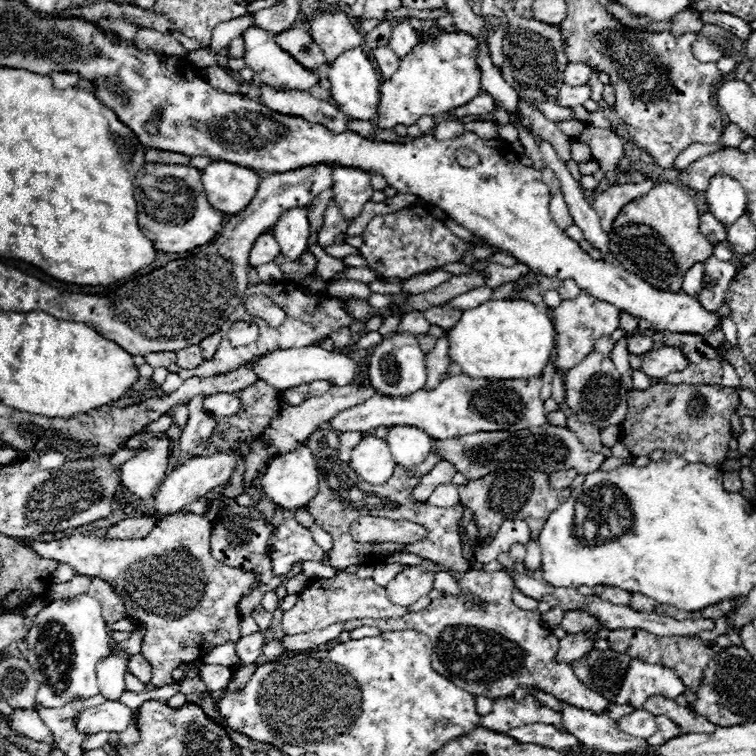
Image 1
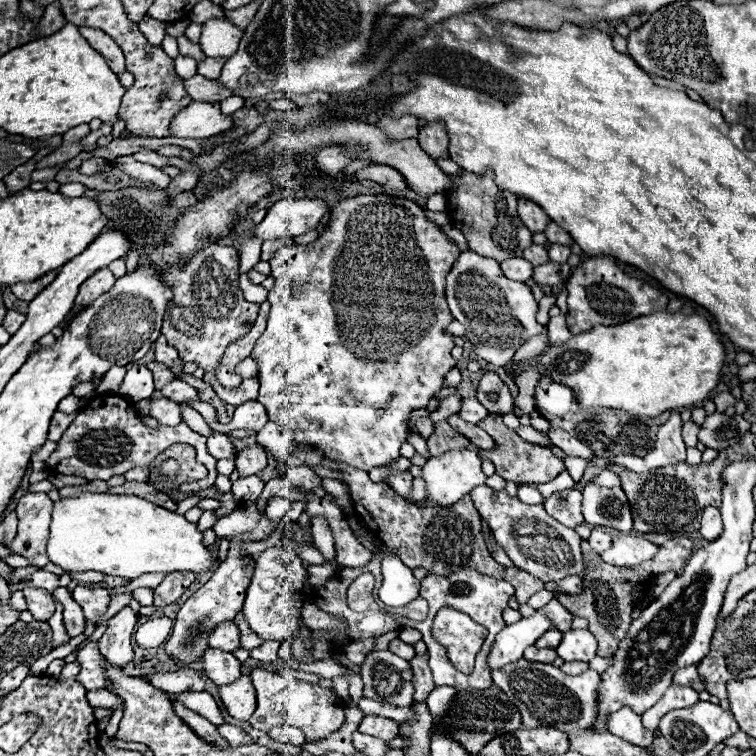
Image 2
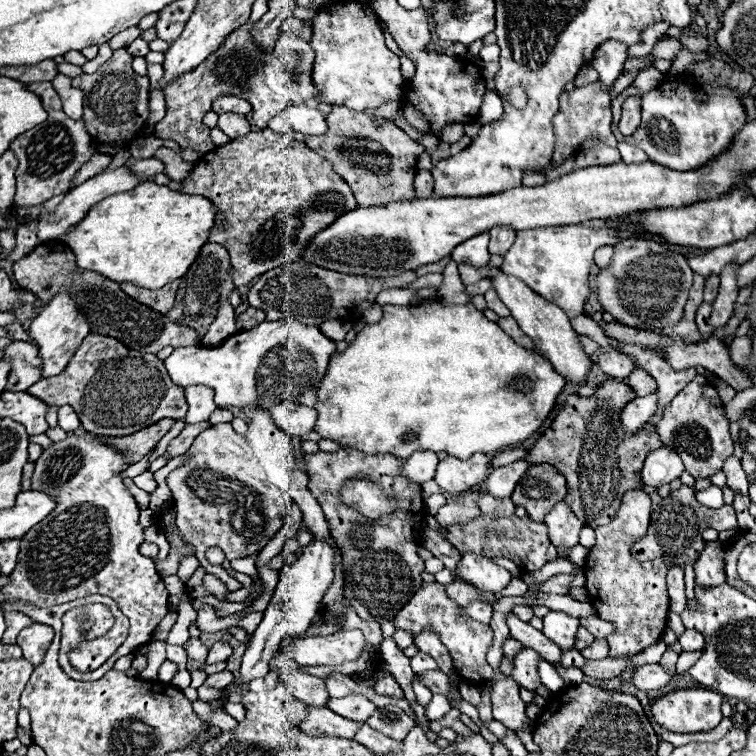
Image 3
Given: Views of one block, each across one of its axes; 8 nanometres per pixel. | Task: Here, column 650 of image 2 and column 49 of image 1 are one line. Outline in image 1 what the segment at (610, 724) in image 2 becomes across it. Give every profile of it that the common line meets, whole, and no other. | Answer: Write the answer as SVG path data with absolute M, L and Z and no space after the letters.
M16 708L14 720L10 722L10 728L16 730L18 734L28 736L28 738L34 738L38 742L50 742L50 744L54 742L52 732L38 718L38 712L36 710L20 710L20 708Z

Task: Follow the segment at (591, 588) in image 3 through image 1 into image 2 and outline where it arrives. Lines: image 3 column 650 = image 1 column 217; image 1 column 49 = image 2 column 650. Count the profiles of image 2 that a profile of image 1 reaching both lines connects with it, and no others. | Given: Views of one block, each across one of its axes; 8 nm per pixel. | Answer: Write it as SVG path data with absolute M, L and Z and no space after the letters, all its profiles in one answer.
M622 534L622 536L616 536L612 540L612 548L602 552L602 560L608 562L608 564L614 564L614 566L636 566L636 564L642 564L650 558L654 558L658 546L648 542L646 538L642 536L636 536L636 534Z

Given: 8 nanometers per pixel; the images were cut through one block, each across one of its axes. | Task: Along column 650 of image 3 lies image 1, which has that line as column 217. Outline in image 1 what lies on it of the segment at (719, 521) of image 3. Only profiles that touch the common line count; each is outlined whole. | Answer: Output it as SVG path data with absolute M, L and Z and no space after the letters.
M222 514L218 516L218 522L214 522L212 526L212 536L210 536L210 546L216 548L216 556L220 562L224 564L230 564L230 566L238 566L242 568L244 572L252 570L260 584L250 590L240 602L238 602L238 612L242 616L250 614L262 600L262 596L270 590L276 590L276 586L280 584L284 579L288 580L295 575L301 573L302 562L299 561L292 566L287 576L274 576L272 574L272 568L270 568L270 560L268 560L268 554L266 554L266 540L270 538L270 524L266 524L264 520L254 520L254 518L248 518L248 516L242 516L242 514Z

